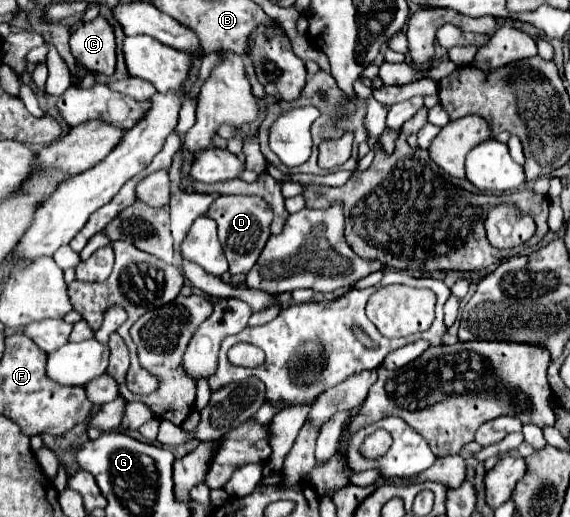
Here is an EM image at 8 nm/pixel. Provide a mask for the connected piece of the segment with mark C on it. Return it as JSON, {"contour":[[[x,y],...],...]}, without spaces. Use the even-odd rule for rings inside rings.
{"contour":[[[97,16],[89,24],[81,22],[73,30],[69,44],[73,56],[87,70],[95,70],[97,74],[103,76],[111,76],[115,72],[117,62],[115,32],[113,26],[103,16]]]}

